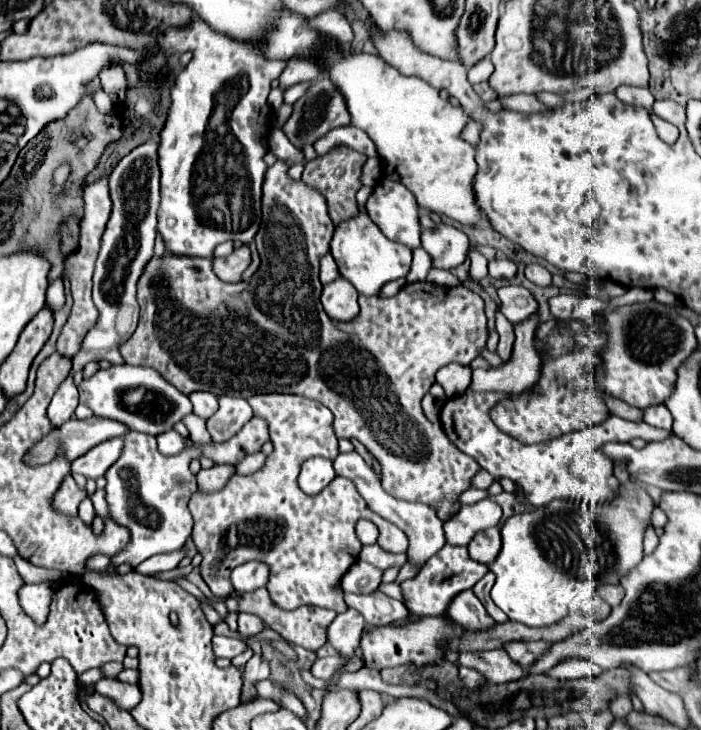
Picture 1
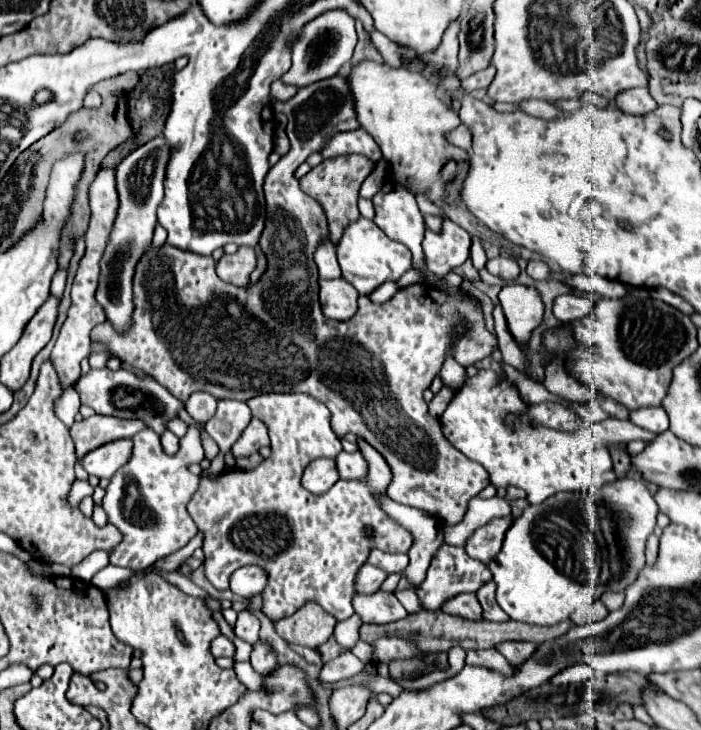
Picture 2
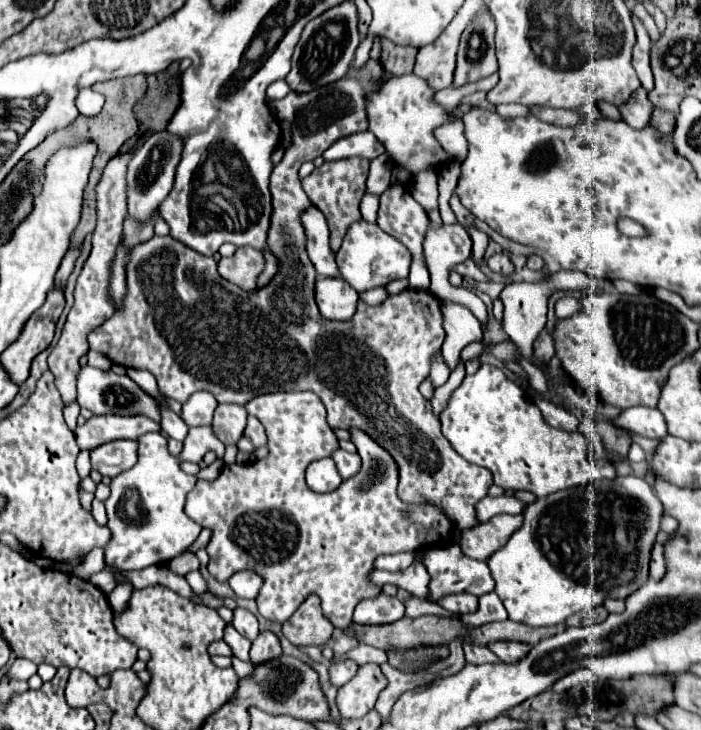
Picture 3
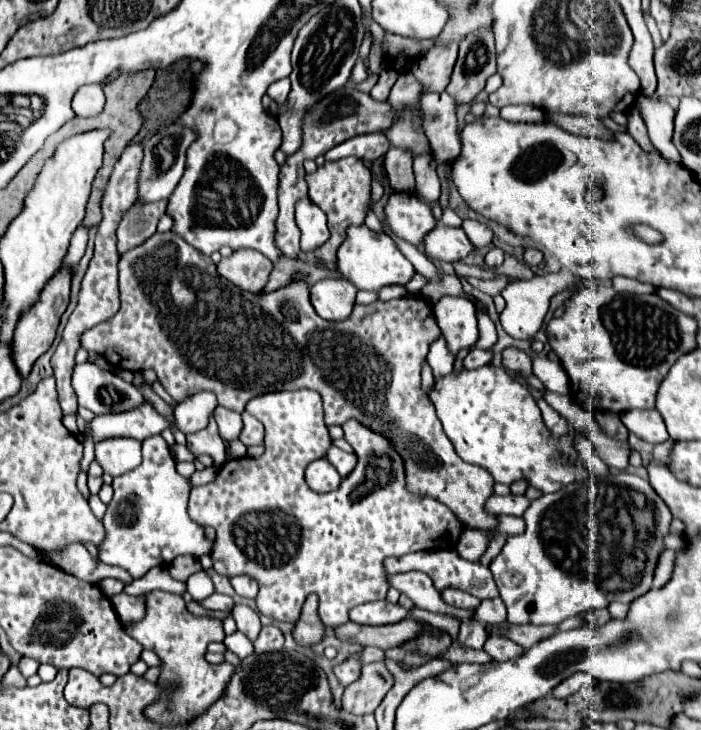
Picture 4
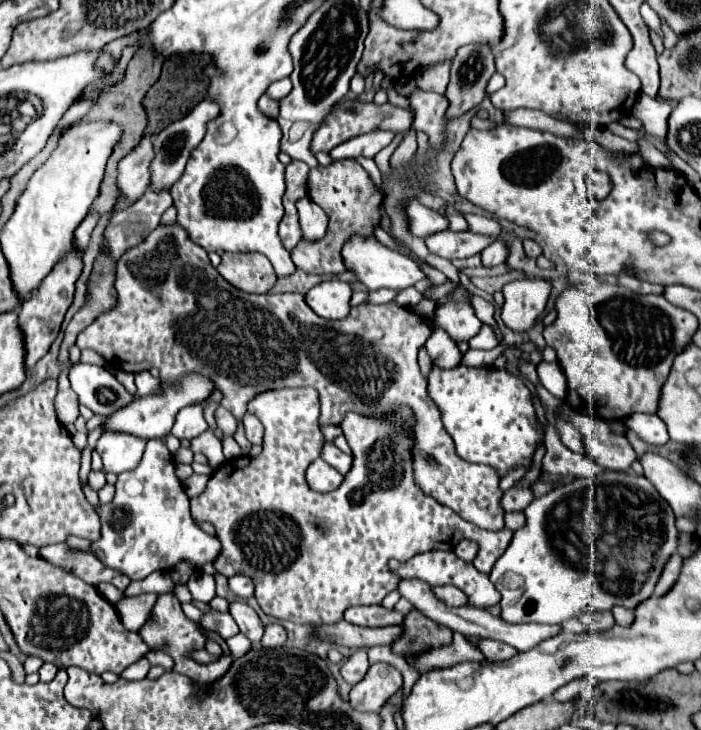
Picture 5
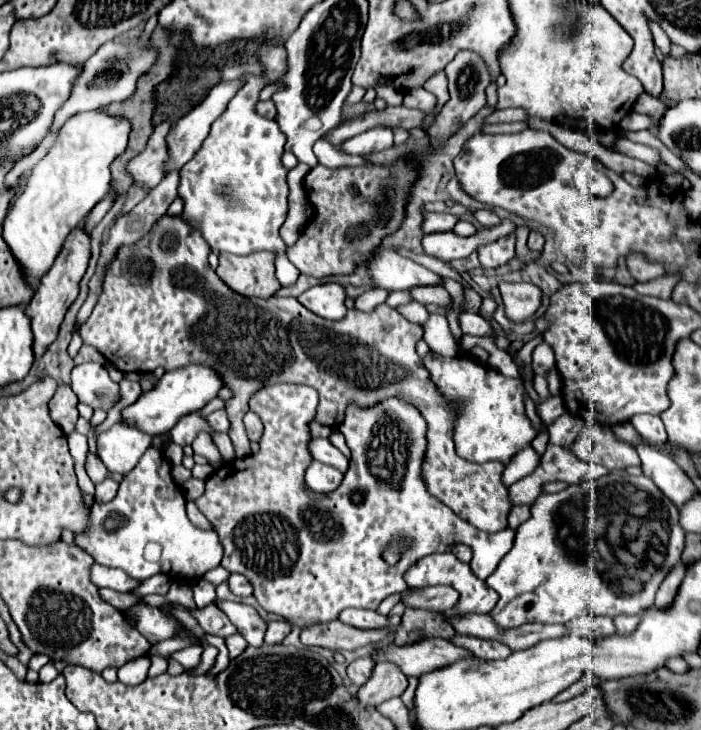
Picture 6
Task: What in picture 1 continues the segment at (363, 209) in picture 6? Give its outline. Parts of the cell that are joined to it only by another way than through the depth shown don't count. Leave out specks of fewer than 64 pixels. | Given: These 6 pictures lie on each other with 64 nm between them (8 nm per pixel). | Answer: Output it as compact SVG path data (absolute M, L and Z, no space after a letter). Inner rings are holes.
M338 146L332 148L326 156L318 156L310 162L306 162L302 180L314 188L318 188L324 196L326 196L326 204L330 210L330 218L334 220L334 224L348 220L350 216L358 214L358 206L356 206L356 192L360 188L360 170L362 164L366 162L366 156L362 156L360 152L354 152L348 146Z

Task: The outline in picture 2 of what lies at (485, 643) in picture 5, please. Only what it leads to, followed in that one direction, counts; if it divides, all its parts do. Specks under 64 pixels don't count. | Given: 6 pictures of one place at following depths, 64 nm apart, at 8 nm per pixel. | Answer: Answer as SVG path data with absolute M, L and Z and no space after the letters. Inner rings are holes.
M502 642L502 644L498 644L498 650L514 666L522 666L536 652L536 648L538 648L538 644L530 644L530 642Z

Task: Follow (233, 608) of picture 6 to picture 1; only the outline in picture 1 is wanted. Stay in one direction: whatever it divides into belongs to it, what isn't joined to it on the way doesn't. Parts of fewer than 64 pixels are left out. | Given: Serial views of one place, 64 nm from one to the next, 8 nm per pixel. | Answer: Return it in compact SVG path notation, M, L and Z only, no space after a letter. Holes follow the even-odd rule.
M240 614L238 616L238 632L242 636L250 636L250 634L258 634L264 630L264 620L254 616L254 614Z

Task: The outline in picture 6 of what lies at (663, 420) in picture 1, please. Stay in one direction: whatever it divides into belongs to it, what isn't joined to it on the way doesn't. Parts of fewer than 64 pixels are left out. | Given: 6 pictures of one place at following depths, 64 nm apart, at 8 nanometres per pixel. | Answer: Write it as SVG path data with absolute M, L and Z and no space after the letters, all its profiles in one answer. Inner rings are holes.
M640 414L640 416L634 416L630 420L630 424L642 436L642 440L646 440L650 446L662 446L668 442L668 436L666 436L666 430L664 430L660 416Z

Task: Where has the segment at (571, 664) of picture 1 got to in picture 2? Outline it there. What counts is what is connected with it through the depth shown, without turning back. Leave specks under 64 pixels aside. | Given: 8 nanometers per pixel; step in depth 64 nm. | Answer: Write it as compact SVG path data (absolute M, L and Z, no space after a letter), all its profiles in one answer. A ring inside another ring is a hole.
M574 664L574 666L562 670L558 676L554 676L552 682L556 686L562 686L562 684L580 684L590 678L594 678L594 670L588 664Z

